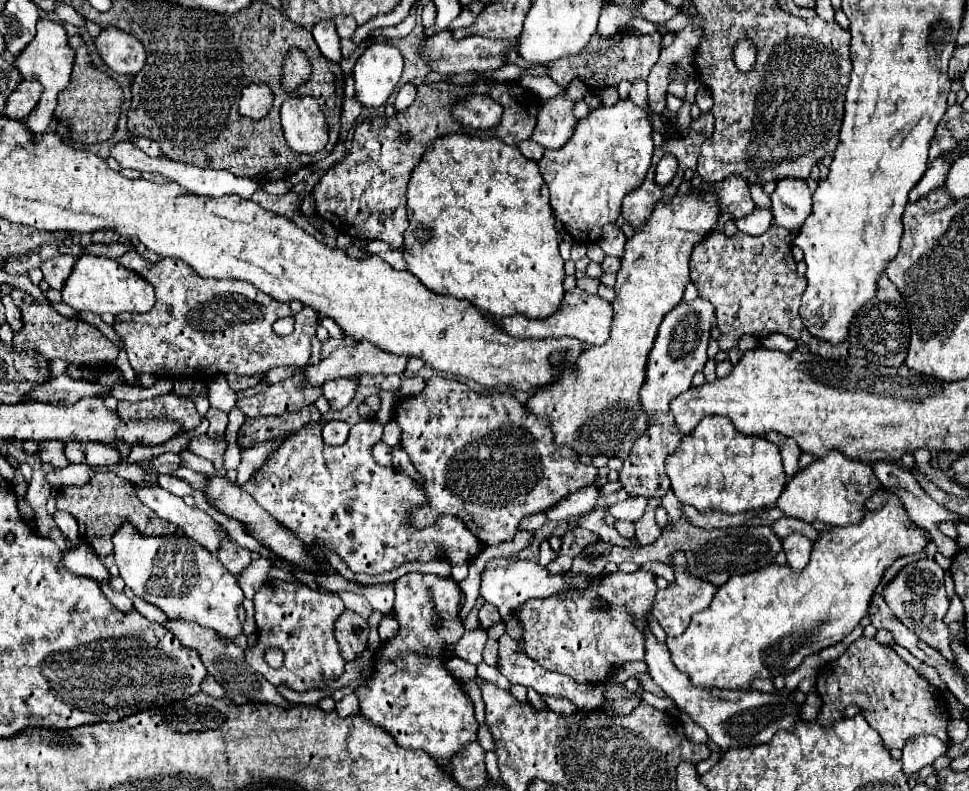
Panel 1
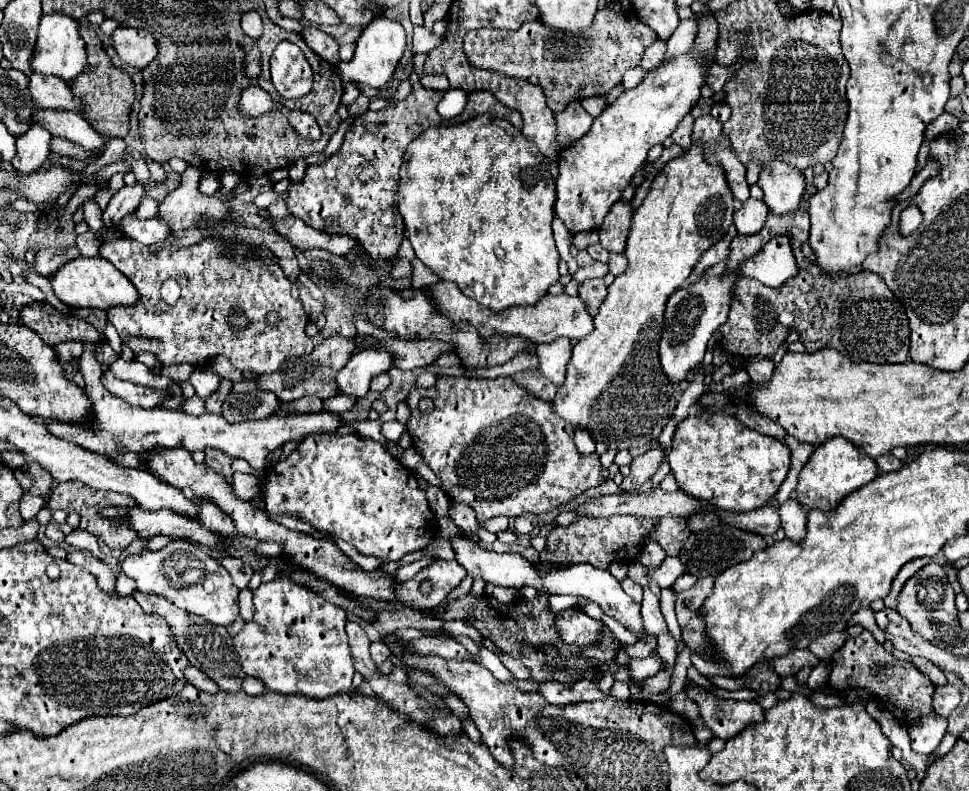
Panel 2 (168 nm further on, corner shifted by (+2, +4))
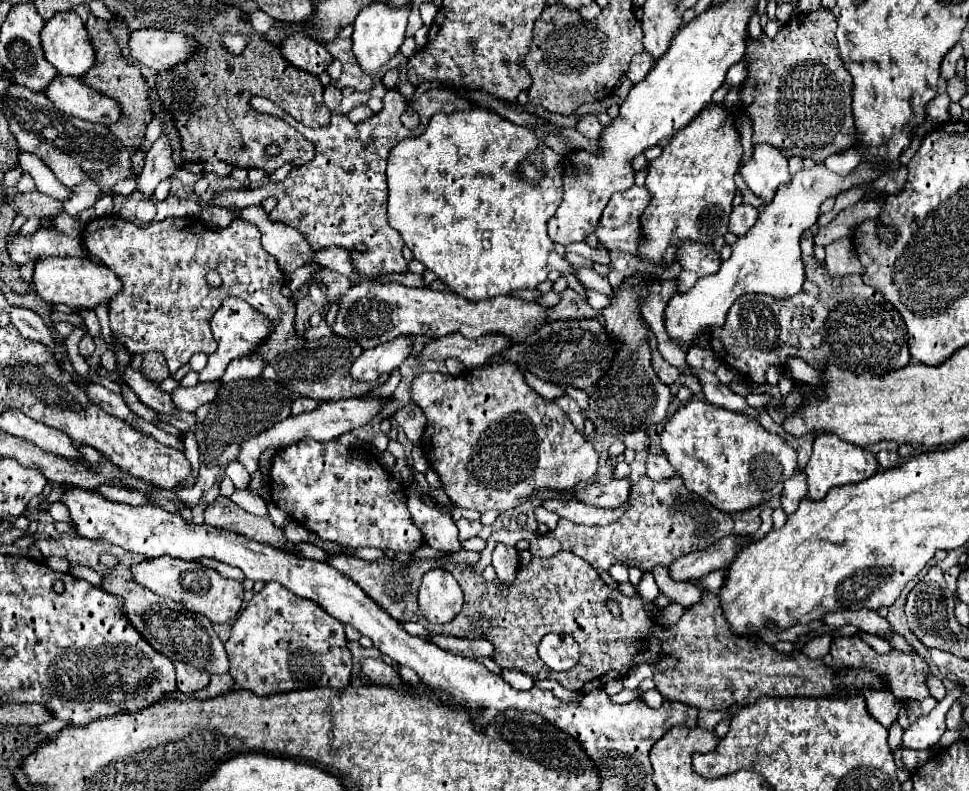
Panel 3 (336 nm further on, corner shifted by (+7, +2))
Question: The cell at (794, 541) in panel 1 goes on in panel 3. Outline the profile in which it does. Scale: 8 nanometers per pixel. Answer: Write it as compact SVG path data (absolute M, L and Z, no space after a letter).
M794 471L794 475L784 483L784 491L780 495L784 511L790 515L796 511L800 501L808 495L808 485L806 485L806 473L804 471Z

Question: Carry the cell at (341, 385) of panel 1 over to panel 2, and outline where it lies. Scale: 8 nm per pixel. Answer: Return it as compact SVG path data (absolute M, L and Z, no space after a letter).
M365 349L357 351L347 365L337 373L337 385L341 395L351 397L365 397L369 391L369 381L379 375L387 373L391 367L391 355L383 349Z

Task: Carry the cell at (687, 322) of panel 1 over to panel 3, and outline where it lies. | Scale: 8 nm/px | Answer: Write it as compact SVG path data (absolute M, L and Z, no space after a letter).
M866 161L856 167L848 177L832 175L824 165L814 165L812 169L802 167L790 183L782 185L774 199L764 205L764 209L758 215L756 225L746 235L738 237L738 241L732 245L732 257L722 261L720 271L716 275L708 275L704 279L698 279L698 283L682 295L674 295L666 307L666 333L674 341L692 343L696 339L696 333L704 327L724 325L726 313L732 307L732 303L746 293L766 293L776 299L786 299L802 291L804 283L804 263L800 259L800 237L804 231L808 231L818 215L820 205L836 197L842 191L848 191L852 187L872 183L882 175L884 165L880 161Z

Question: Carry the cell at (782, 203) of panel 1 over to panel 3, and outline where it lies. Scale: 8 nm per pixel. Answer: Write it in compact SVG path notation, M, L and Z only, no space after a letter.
M760 143L754 145L752 157L742 163L740 175L756 197L760 197L764 203L770 203L778 187L790 179L788 159L784 159L782 151L774 145Z

